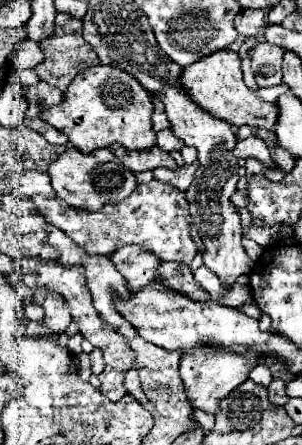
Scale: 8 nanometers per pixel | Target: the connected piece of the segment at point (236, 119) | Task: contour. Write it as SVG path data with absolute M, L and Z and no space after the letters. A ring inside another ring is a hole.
M228 49L220 53L212 53L212 57L204 57L204 61L184 67L182 81L184 81L184 89L188 89L188 95L196 99L196 103L202 109L208 109L214 117L220 117L236 127L250 125L256 129L274 131L274 125L278 121L278 105L266 103L264 99L260 99L254 91L246 87L238 53L228 51Z

